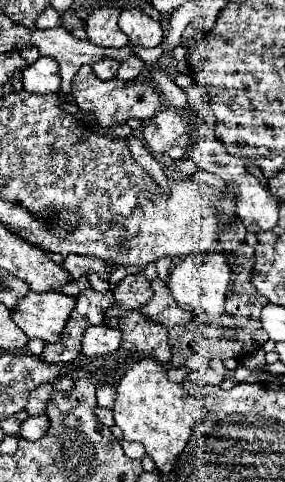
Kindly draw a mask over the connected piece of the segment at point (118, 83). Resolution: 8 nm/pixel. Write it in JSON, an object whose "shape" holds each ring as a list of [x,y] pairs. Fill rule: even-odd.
{"shape":[[[91,66],[79,68],[79,74],[75,74],[71,84],[71,96],[75,98],[79,108],[83,112],[91,112],[103,128],[115,128],[119,124],[125,124],[131,118],[145,122],[147,118],[153,118],[165,104],[163,98],[159,98],[159,90],[155,90],[155,86],[147,82],[145,74],[141,74],[141,78],[133,78],[131,82],[123,82],[119,78],[99,80],[91,72]]]}

